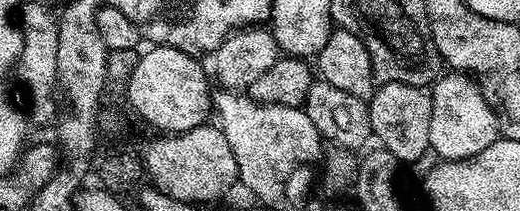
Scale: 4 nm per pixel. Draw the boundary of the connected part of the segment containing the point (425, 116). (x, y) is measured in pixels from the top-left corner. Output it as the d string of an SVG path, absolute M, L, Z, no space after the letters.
M384 83L375 89L368 100L370 132L377 145L387 150L399 163L418 162L430 150L432 124L431 91L421 86L404 83Z

